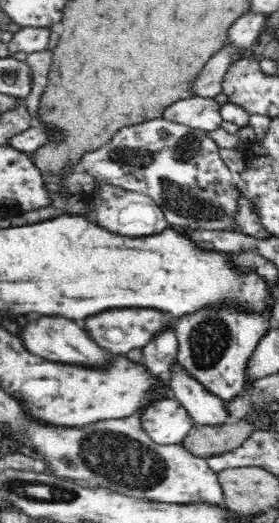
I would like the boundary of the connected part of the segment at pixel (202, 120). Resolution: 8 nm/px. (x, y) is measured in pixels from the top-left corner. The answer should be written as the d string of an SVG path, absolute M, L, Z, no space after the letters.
M189 96L166 106L160 118L197 130L212 131L224 126L218 108L212 98Z

